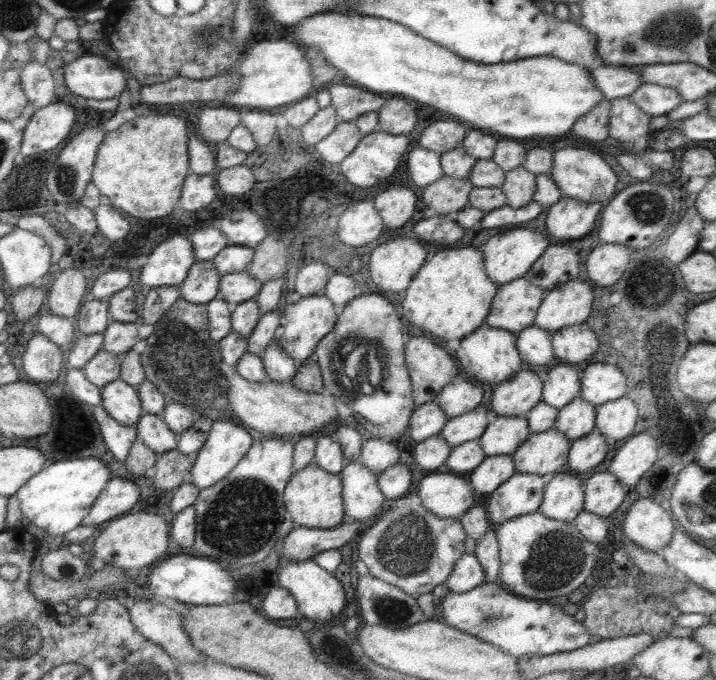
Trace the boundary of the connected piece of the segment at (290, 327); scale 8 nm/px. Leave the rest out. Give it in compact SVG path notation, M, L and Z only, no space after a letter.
M313 294L302 297L298 302L288 302L284 311L286 323L284 333L278 342L284 350L298 363L313 357L314 349L336 324L339 312L334 303L325 294Z

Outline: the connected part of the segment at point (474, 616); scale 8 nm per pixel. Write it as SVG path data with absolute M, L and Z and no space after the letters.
M485 582L470 592L450 591L441 599L443 624L495 645L518 660L527 655L571 652L591 643L586 626L578 622L575 616L566 614L562 608L550 602L538 602L536 599L528 600L510 594L497 583Z

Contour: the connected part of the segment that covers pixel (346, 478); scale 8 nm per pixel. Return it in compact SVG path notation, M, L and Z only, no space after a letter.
M359 460L347 465L340 471L343 484L343 505L348 519L363 522L368 526L380 516L388 499L380 490L377 475Z

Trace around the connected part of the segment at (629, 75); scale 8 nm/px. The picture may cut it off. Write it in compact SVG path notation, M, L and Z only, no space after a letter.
M602 65L592 68L589 75L603 98L610 101L630 96L644 83L639 72L628 66Z

